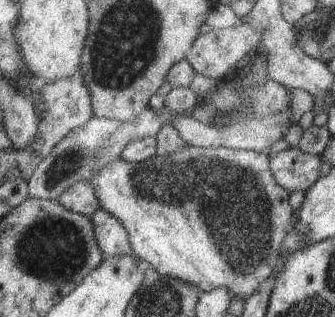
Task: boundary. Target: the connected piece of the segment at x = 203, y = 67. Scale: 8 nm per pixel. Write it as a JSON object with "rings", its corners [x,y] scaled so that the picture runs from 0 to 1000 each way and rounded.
{"rings":[[[740,76],[690,82],[684,88],[639,88],[618,107],[597,107],[561,158],[549,183],[579,215],[585,233],[639,246],[657,256],[681,243],[684,227],[704,208],[746,155],[773,155],[779,110],[773,98],[752,91]]]}

